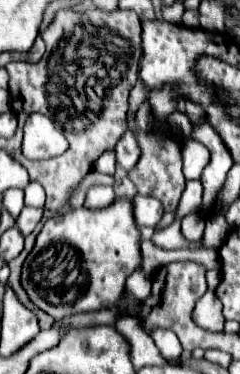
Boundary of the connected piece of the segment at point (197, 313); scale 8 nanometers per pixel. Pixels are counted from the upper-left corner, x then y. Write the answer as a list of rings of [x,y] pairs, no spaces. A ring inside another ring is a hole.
[[[214,291],[204,293],[204,297],[196,303],[192,313],[194,323],[206,331],[222,333],[224,331],[224,317],[222,317],[222,303],[216,299]]]

